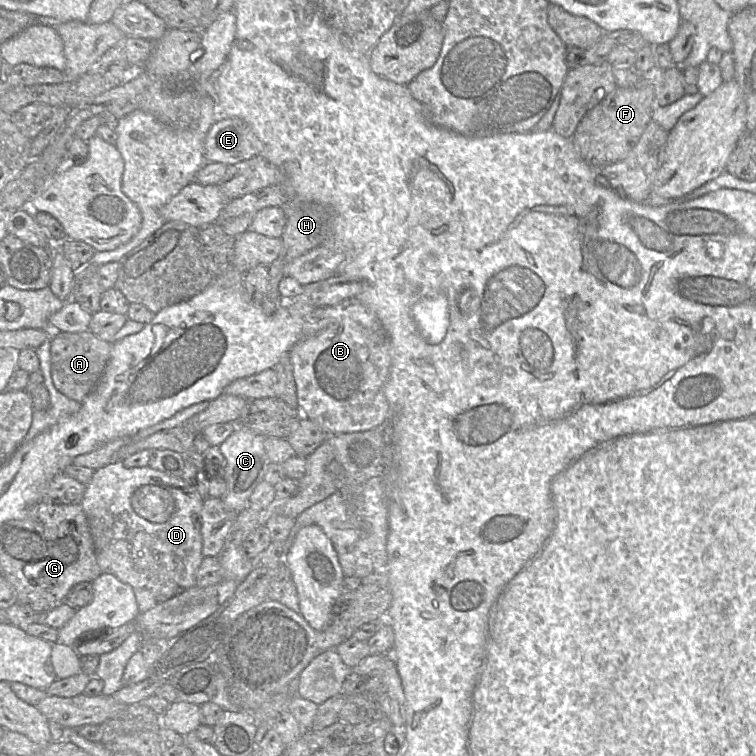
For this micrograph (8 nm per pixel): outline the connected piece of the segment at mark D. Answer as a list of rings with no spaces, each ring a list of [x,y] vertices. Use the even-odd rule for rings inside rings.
[[[121,461],[96,470],[86,486],[80,504],[88,520],[98,566],[102,573],[111,574],[132,587],[140,613],[196,585],[196,573],[203,559],[199,530],[203,500],[182,478],[149,466],[127,468]]]

